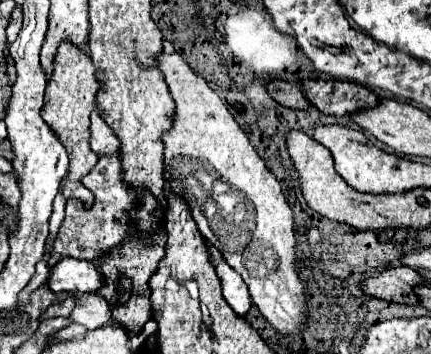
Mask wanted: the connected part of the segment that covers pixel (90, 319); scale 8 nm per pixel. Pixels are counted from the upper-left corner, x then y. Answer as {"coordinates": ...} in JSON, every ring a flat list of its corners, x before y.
{"coordinates":[[79,294,69,318,71,322,85,326,87,330,95,330,111,322,111,304,95,294]]}

